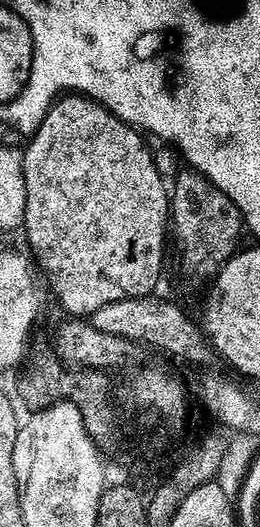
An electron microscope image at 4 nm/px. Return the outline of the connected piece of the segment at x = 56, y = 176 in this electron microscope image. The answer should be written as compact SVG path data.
M72 92L67 96L57 97L55 101L53 101L52 105L48 107L48 111L42 120L42 124L27 139L28 147L23 147L22 157L24 160L24 183L26 184L26 212L24 213L24 225L22 227L22 234L25 234L25 236L28 237L29 248L32 249L38 257L40 257L40 266L45 270L46 273L48 273L48 282L50 285L52 285L52 290L54 293L56 293L56 298L58 301L60 301L61 308L65 310L65 315L80 316L80 290L82 290L82 288L92 288L92 286L90 286L90 280L92 280L92 284L94 284L94 288L96 288L96 244L122 244L122 242L136 242L136 244L156 244L156 252L158 252L158 244L166 244L166 234L164 234L164 229L169 229L170 226L170 190L167 185L164 187L164 182L162 179L160 179L160 170L158 167L156 167L156 162L154 159L152 159L152 154L150 151L148 151L148 146L146 143L144 143L143 137L145 138L145 135L141 133L137 127L127 122L123 122L123 120L118 116L111 114L103 104L79 92Z

